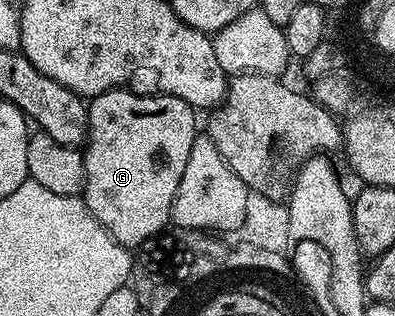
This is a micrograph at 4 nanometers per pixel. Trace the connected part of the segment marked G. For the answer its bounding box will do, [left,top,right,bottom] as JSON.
[83,89,198,248]

